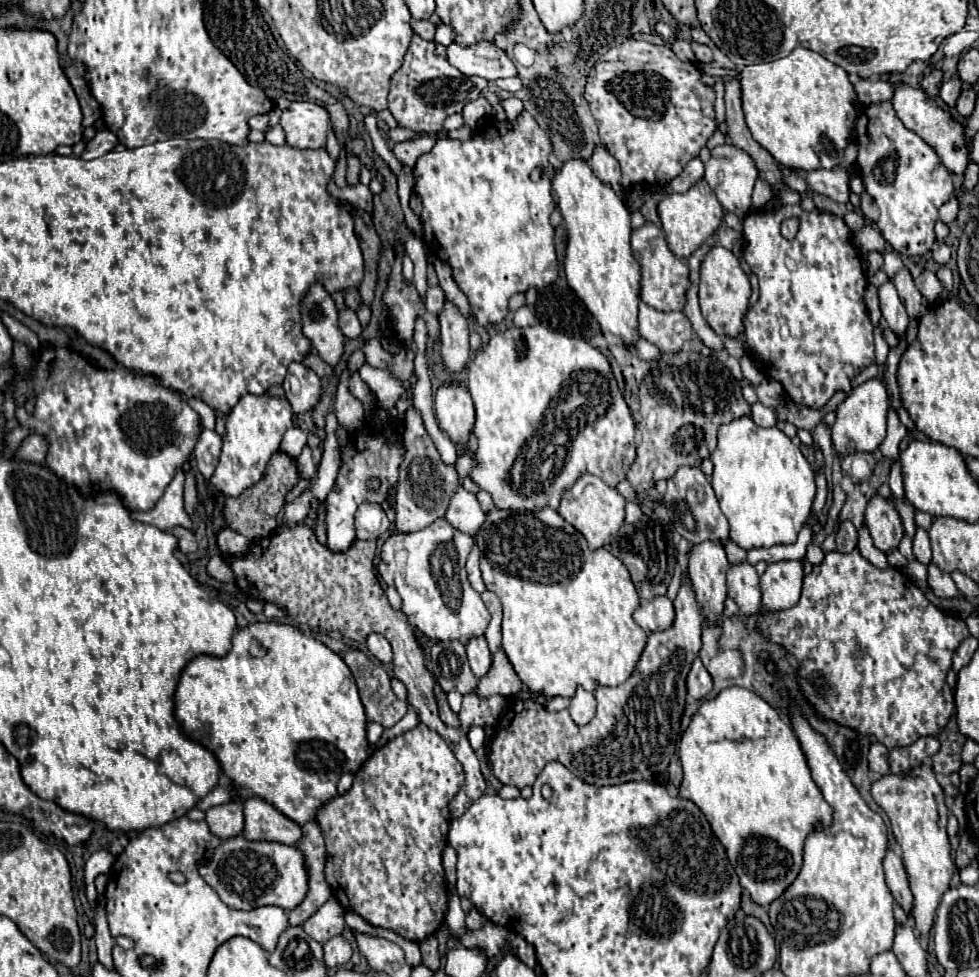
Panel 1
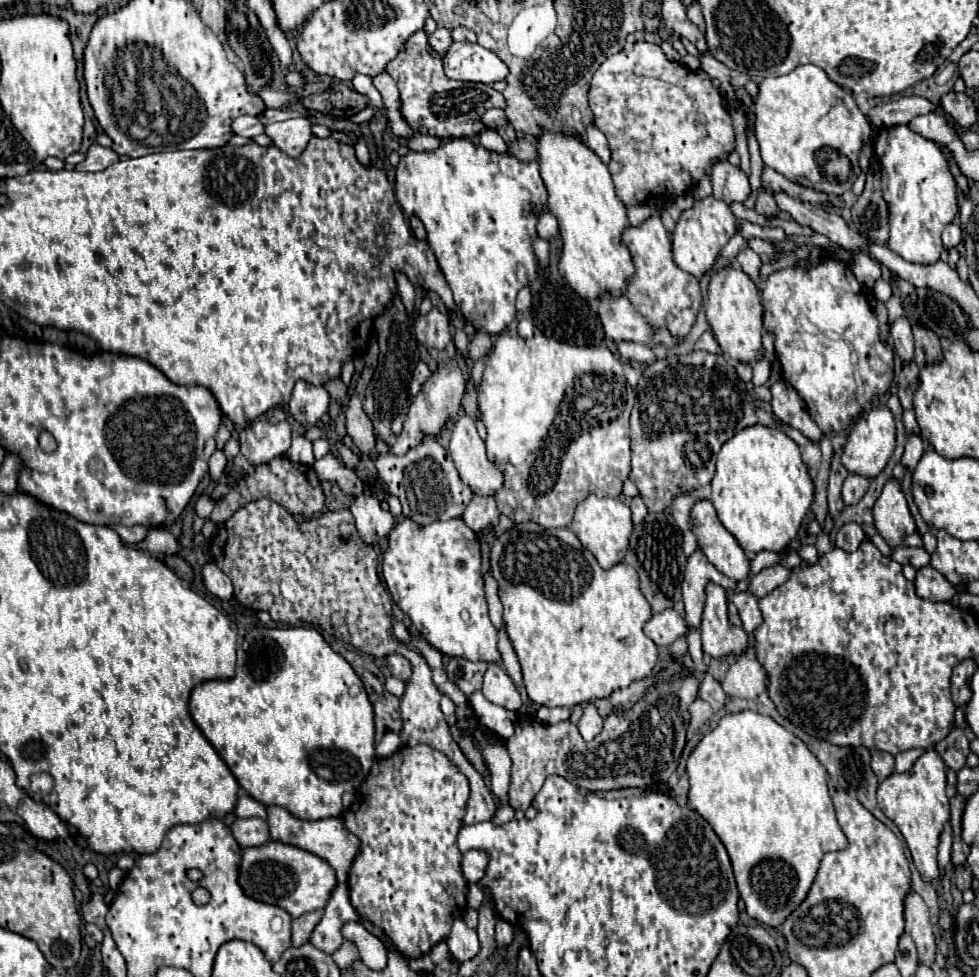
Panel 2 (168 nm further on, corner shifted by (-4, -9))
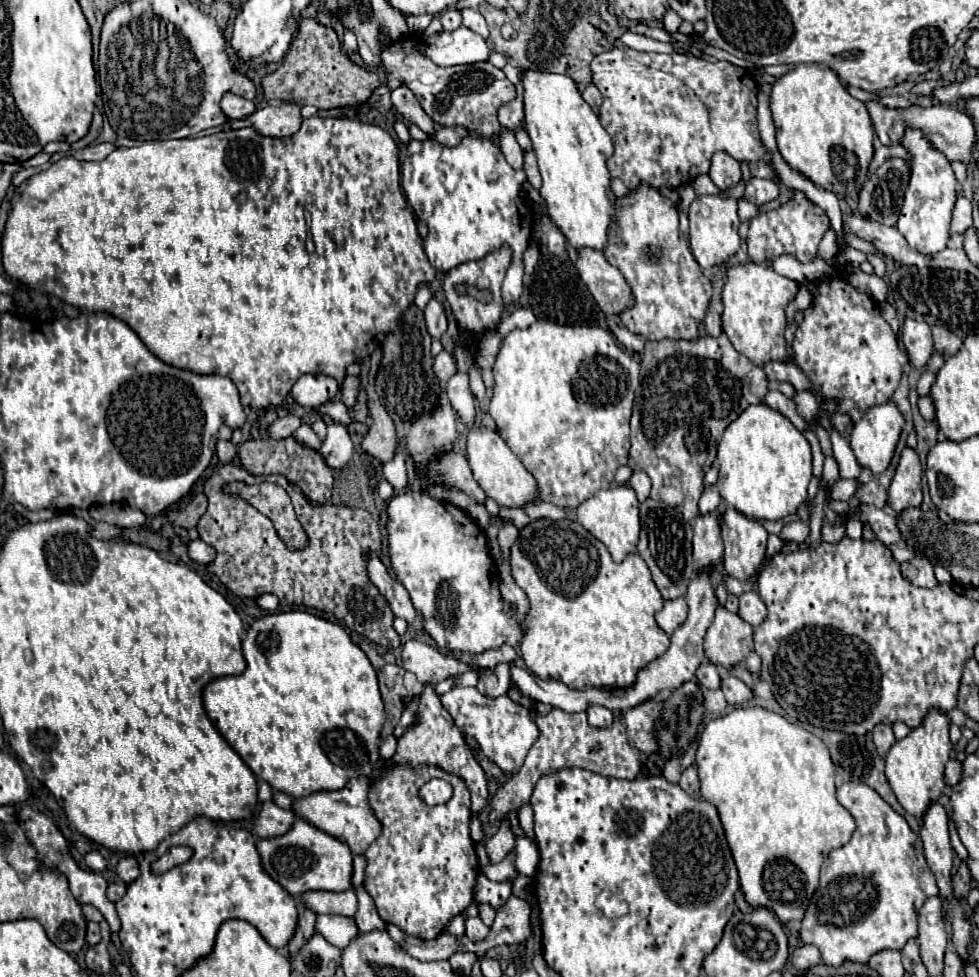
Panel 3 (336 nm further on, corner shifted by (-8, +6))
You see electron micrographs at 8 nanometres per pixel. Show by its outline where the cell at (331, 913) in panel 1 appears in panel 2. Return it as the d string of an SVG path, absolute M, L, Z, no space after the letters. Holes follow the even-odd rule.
M338 883L338 887L332 893L332 899L328 901L326 909L324 909L324 917L322 921L316 925L310 943L314 947L318 947L320 951L332 955L340 945L342 945L342 923L344 923L344 915L348 917L348 921L358 921L358 913L350 903L350 895L348 895L348 883ZM344 905L350 905L350 911L344 909Z

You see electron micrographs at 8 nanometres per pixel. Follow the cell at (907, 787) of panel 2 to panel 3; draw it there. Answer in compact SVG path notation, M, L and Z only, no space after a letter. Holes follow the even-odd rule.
M936 710L924 718L922 726L912 730L906 738L898 740L890 748L886 756L886 778L902 808L916 820L922 820L922 812L926 812L926 804L930 804L930 800L940 800L944 794L944 766L950 758L950 752L952 744L948 740L948 720L946 714Z

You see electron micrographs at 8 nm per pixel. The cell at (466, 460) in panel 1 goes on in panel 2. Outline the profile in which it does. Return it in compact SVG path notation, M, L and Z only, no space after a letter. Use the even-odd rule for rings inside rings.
M464 415L454 423L448 451L460 479L472 489L474 495L494 497L496 491L504 487L504 475L494 463L488 461L486 445L478 435L472 417Z

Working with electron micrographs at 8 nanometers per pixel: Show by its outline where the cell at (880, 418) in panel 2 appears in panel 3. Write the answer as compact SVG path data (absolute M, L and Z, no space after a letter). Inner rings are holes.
M886 402L886 404L880 404L880 406L866 410L862 420L854 424L854 430L850 434L850 446L854 450L858 464L862 468L872 470L874 474L882 474L894 456L894 448L896 448L896 442L900 438L902 428L904 428L904 418L894 402Z

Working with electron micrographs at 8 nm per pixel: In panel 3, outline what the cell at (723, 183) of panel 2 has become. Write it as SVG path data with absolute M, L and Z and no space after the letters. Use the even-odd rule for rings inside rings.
M716 152L712 156L712 166L710 166L710 178L712 182L722 188L722 190L728 190L728 188L734 188L740 178L742 178L742 172L740 172L740 162L734 160L730 154L726 152Z

